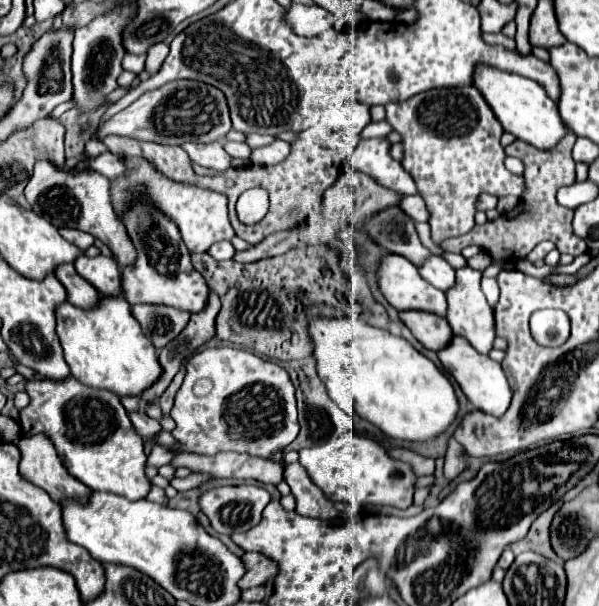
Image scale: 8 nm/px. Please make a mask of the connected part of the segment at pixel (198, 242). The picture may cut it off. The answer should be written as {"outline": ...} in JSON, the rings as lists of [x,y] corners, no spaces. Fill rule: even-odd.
{"outline":[[[131,156],[123,160],[127,172],[111,180],[111,202],[117,216],[123,218],[135,206],[135,202],[145,202],[177,224],[189,252],[207,252],[215,242],[231,240],[235,236],[235,230],[227,218],[227,196],[221,196],[221,192],[209,188],[171,180],[161,170],[157,170],[153,162],[145,158]],[[133,188],[143,188],[143,190],[133,192]]]}

